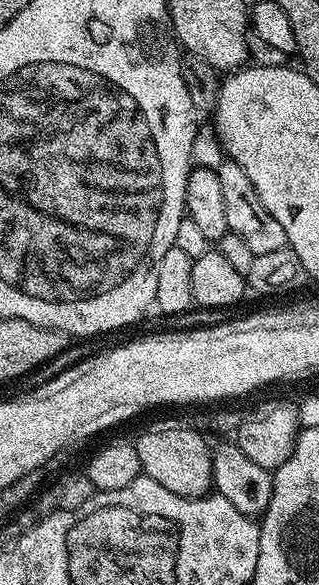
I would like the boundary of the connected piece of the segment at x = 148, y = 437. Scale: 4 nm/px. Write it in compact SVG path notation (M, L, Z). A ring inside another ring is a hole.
M165 428L162 432L145 432L135 440L141 471L150 476L159 486L167 486L171 494L200 498L214 487L213 483L213 454L211 444L208 444L193 428Z

